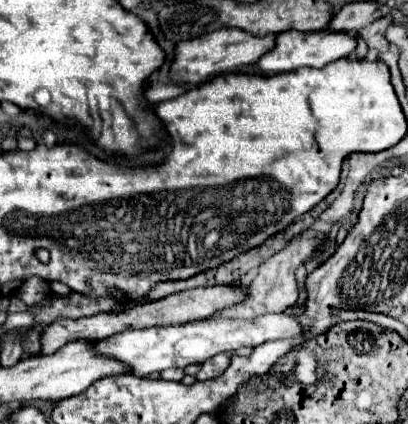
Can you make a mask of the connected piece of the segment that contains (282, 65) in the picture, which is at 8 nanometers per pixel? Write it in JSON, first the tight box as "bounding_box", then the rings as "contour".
{"bounding_box":[257,29,357,73],"contour":[[[295,29],[279,33],[277,45],[273,51],[269,51],[265,57],[257,61],[257,67],[265,73],[285,73],[295,71],[299,67],[325,67],[331,61],[337,61],[341,57],[347,57],[357,47],[357,33],[349,31],[335,31],[335,29],[321,29],[317,33],[297,33]]]}

